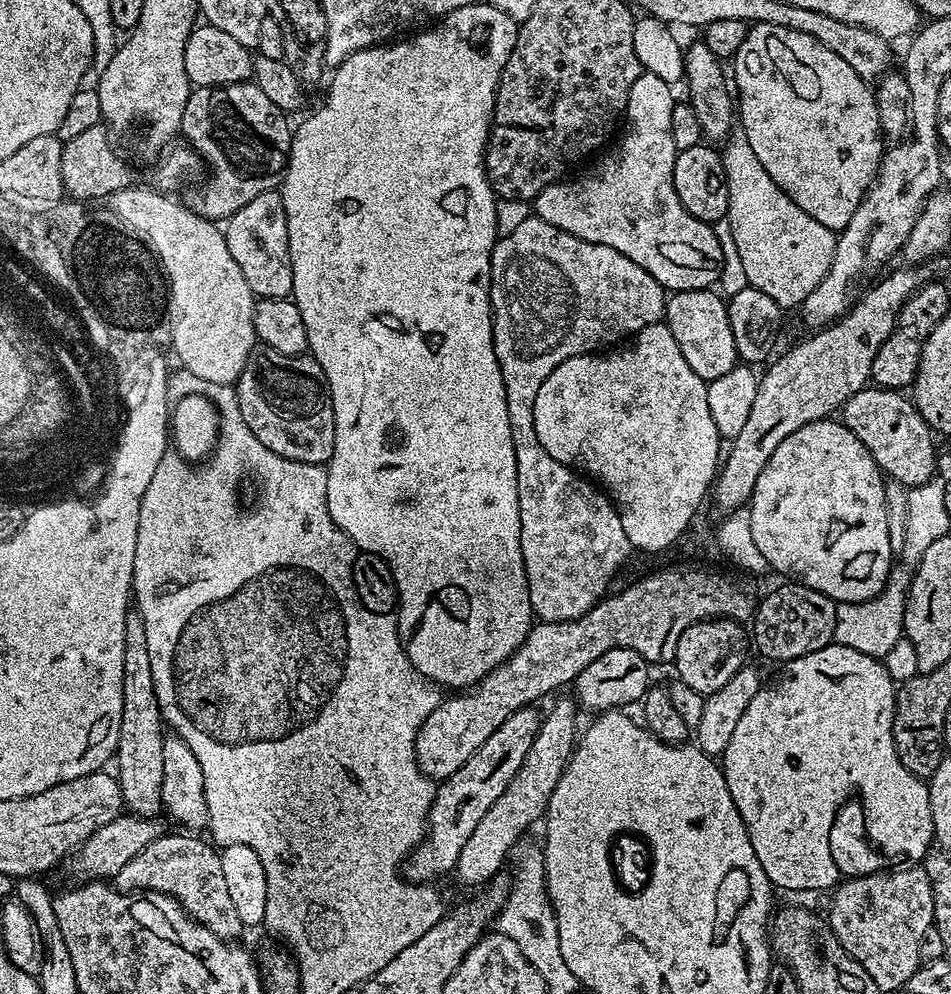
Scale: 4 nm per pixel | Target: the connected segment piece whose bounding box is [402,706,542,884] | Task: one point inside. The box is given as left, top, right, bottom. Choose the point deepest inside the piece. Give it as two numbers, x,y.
462,799

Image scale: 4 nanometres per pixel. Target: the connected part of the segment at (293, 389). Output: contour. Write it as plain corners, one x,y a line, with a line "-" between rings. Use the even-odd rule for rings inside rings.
273,348
253,351
234,387
246,426
266,450
294,462
327,465
334,454
334,406
326,374
311,354
278,354

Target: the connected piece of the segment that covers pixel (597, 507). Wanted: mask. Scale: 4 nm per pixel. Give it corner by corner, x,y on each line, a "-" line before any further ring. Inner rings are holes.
529,214
526,222
522,222
522,226
517,226
510,234
499,237
492,247
492,341
494,354
498,358
498,366
502,370
502,382
506,386
506,406
510,414
510,426
518,462
518,510
522,522
522,558
526,570
526,582
530,590
530,606
537,621
546,624
566,622
589,612
598,601
609,595
611,588
608,587
611,586
616,571
627,562
628,555
633,555
634,549
626,538
626,530
622,530
622,522
615,503
591,479
585,478
579,471
573,470
562,462
550,458
550,454
542,450
542,442
538,442
538,434
534,434
534,398
538,398
538,390
542,387
542,382
546,382
546,378
550,378
553,370
562,366
562,362
566,362
566,358
599,353
609,346
616,346
627,341
637,332
646,330
646,326
661,323
664,318
665,299
665,288
654,278
650,278
650,274
646,274
646,270
642,270
638,262
630,262
626,254
618,254
618,250
610,250
610,246
574,238
574,234
558,226
550,226
550,222
542,222
542,218
535,214

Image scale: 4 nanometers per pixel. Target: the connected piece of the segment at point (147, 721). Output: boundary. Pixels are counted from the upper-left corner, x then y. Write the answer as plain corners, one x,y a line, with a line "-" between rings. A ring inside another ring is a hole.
129,610
126,614
126,642
122,650
122,730
118,734
118,746
114,757
115,775
120,782
124,808
131,815
156,818
162,812
162,752
166,737
164,715
158,706
158,694
154,694
154,674
150,671
150,649
146,647
146,626
142,626
142,614

